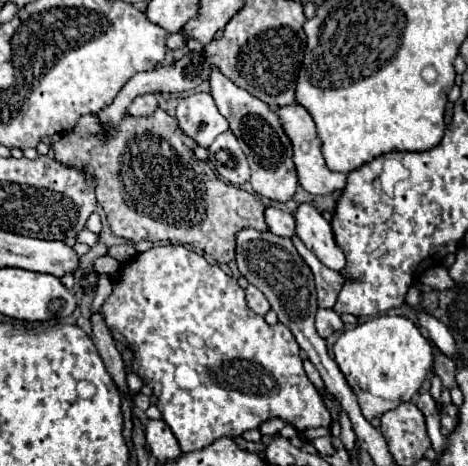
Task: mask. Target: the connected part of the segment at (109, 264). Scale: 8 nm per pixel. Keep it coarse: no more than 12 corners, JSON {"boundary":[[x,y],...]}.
{"boundary":[[111,256],[97,258],[95,270],[119,270],[119,262]]}

